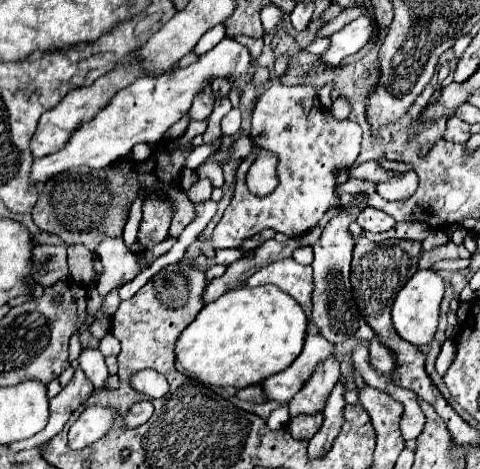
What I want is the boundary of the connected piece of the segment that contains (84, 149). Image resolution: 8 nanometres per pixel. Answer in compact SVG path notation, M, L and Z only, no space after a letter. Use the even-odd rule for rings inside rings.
M225 37L211 51L201 55L197 63L185 69L175 69L173 73L161 77L141 77L133 81L127 89L121 89L111 99L111 103L107 103L89 123L83 123L71 135L71 139L61 151L49 157L35 159L29 173L29 183L41 187L55 175L81 165L87 165L91 169L103 169L113 161L117 161L119 157L127 155L133 149L133 145L159 141L173 123L177 123L183 115L187 115L193 97L203 89L207 81L215 77L239 77L249 73L249 69L251 69L249 49Z

